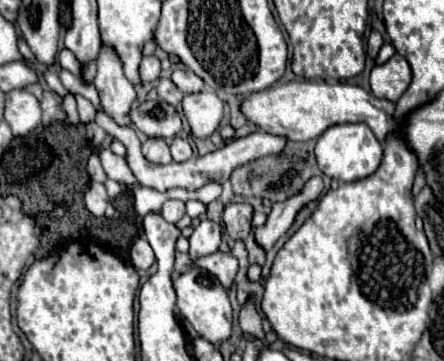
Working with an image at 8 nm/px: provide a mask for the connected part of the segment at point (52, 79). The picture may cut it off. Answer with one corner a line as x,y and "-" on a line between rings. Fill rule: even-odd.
56,68
56,72
47,69
43,74
49,87
55,91
61,98
64,98
69,91
62,85

